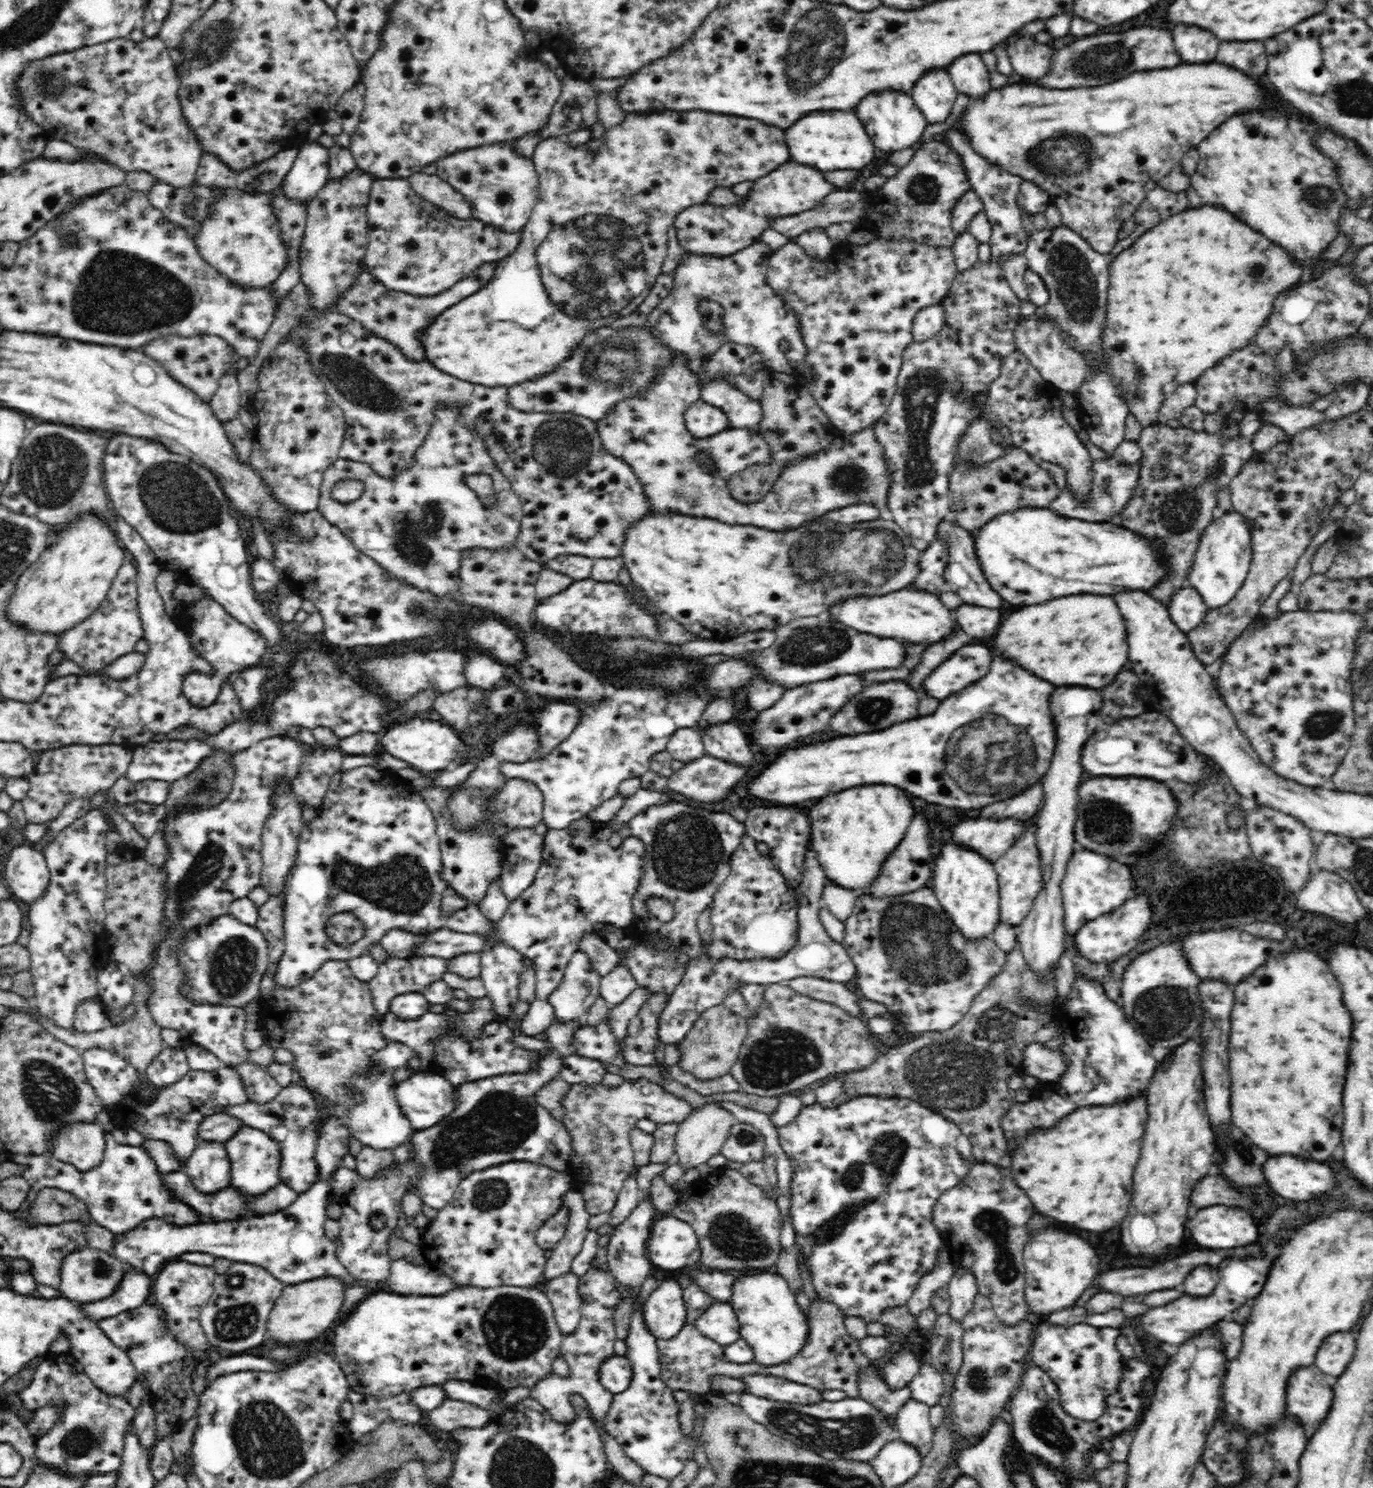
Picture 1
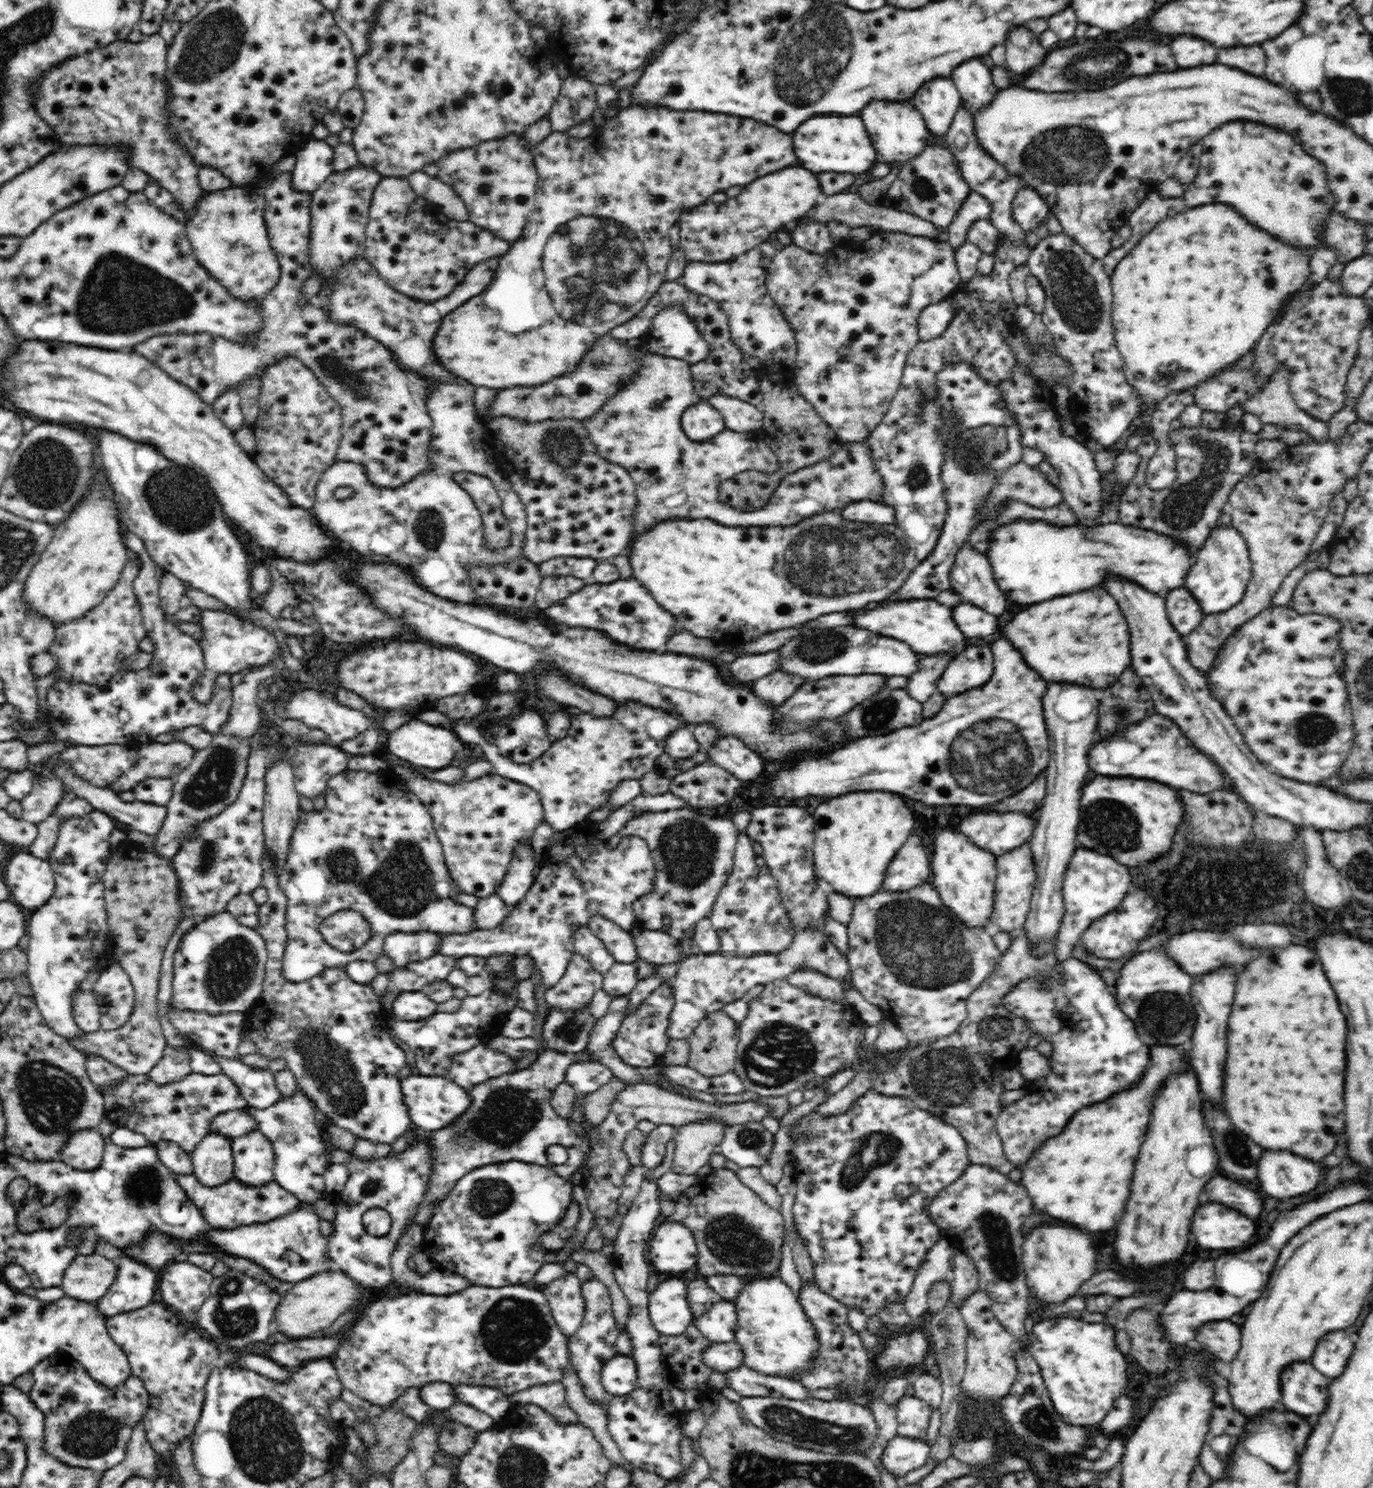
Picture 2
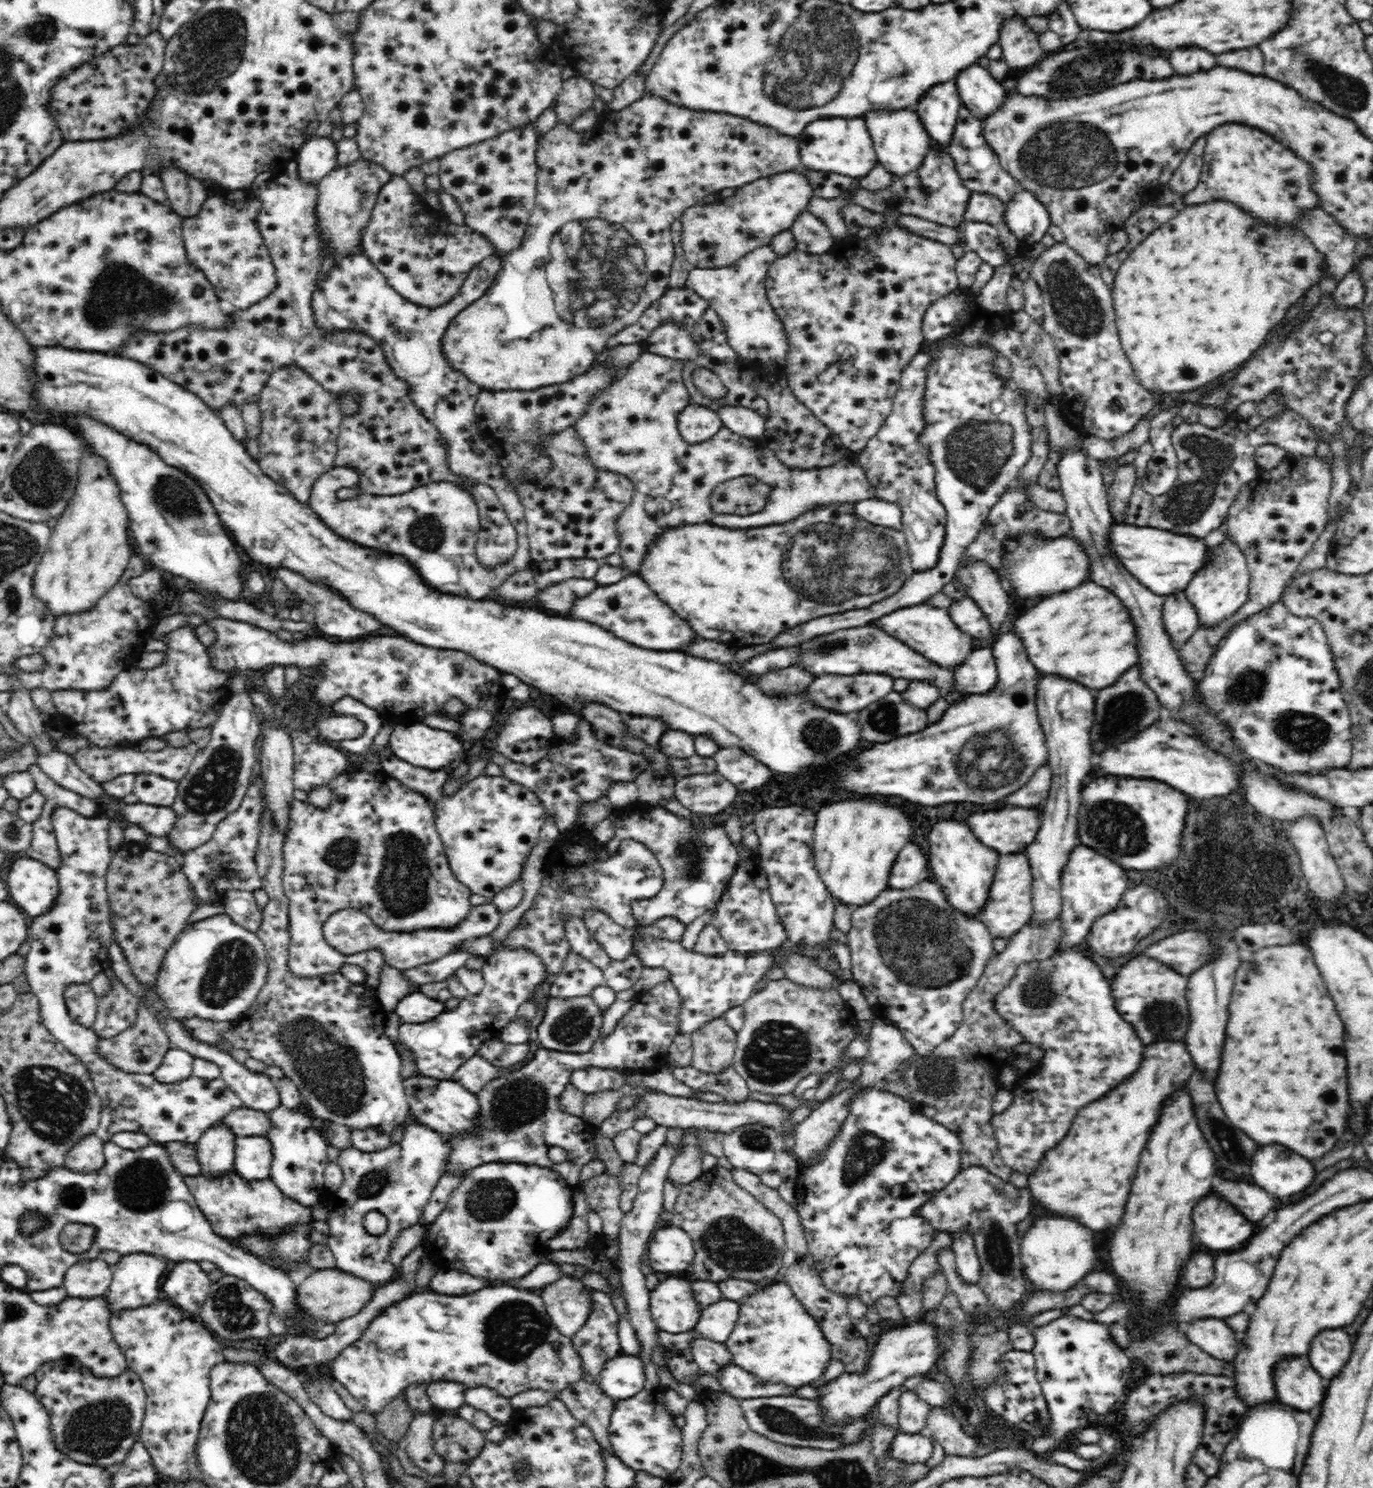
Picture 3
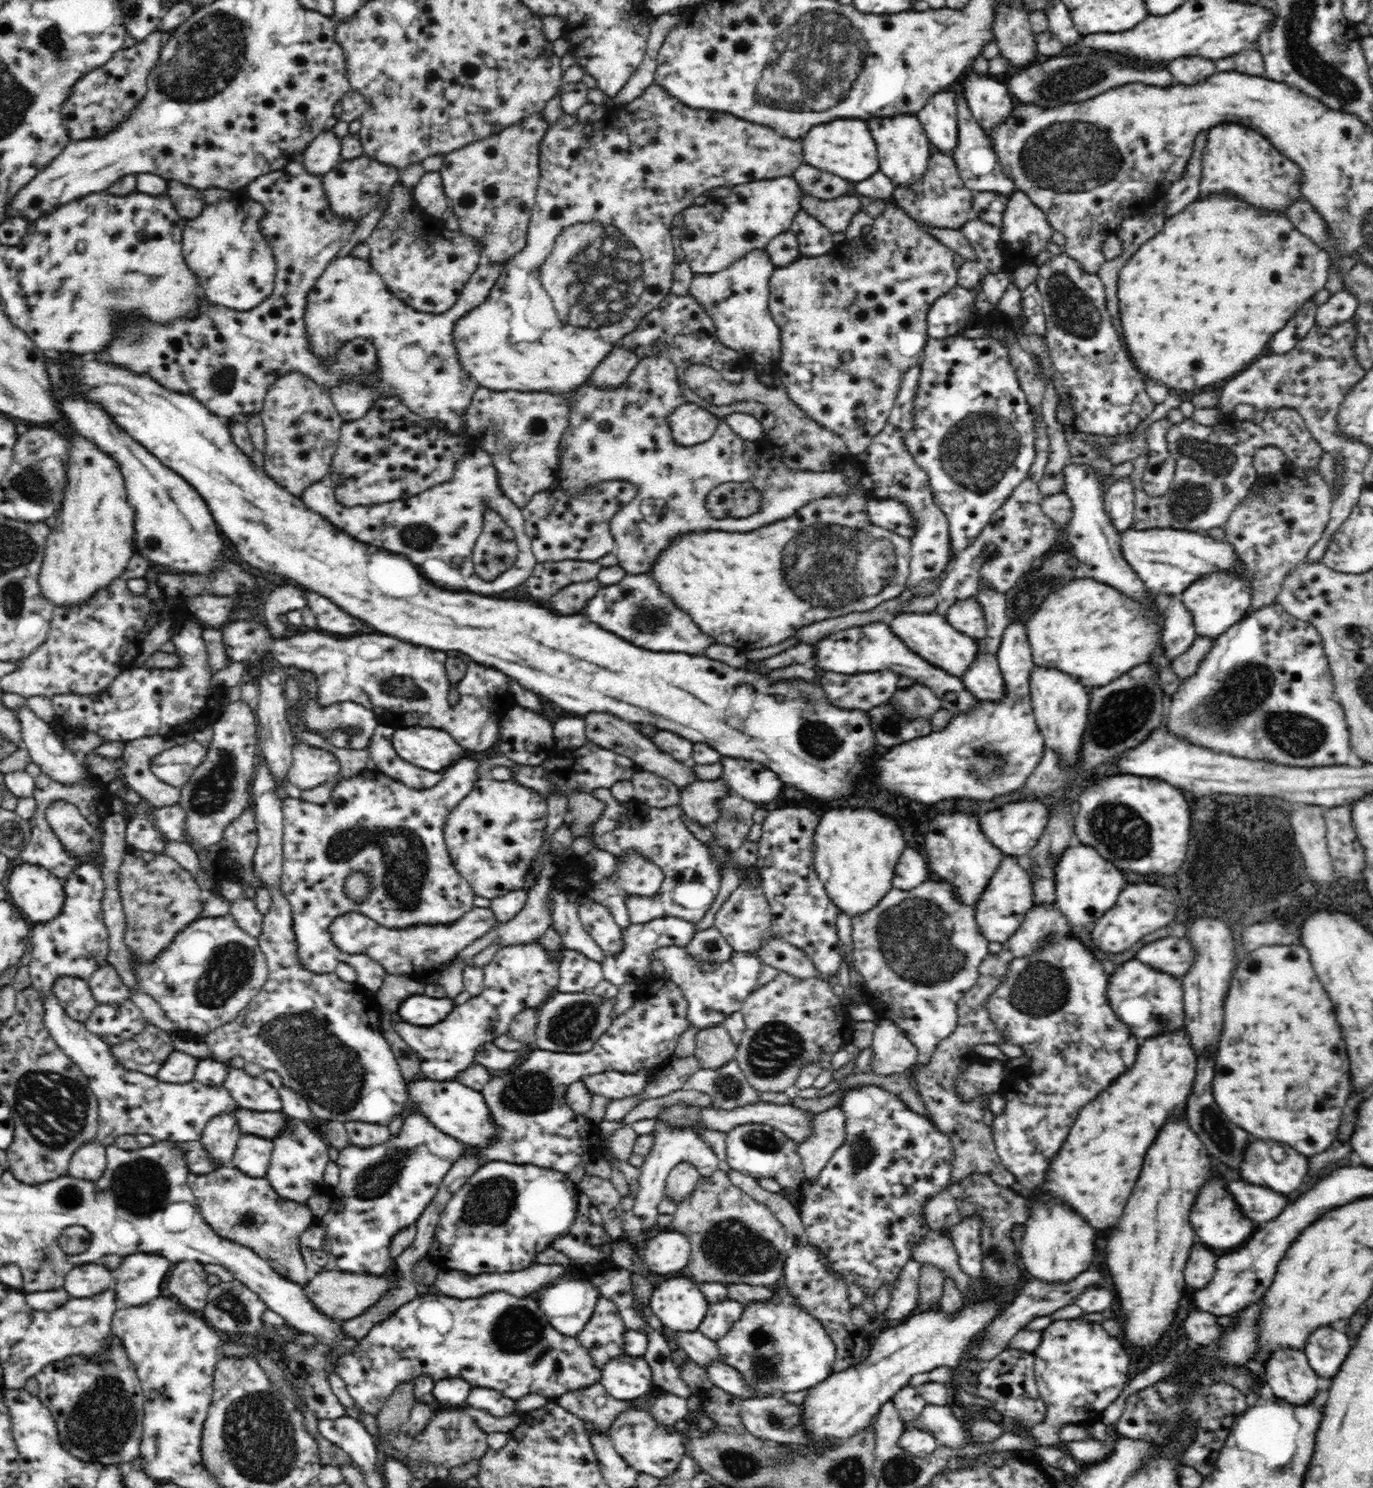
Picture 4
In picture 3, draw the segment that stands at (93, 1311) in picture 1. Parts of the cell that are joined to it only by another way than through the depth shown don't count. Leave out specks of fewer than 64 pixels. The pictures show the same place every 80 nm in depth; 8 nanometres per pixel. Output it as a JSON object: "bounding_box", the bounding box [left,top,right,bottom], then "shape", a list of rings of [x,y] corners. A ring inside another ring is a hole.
{"bounding_box":[107,1253,171,1311],"shape":[[[137,1253],[126,1255],[113,1267],[113,1280],[107,1292],[108,1304],[112,1311],[136,1309],[148,1306],[158,1299],[164,1277],[171,1263],[162,1257],[147,1256]]]}

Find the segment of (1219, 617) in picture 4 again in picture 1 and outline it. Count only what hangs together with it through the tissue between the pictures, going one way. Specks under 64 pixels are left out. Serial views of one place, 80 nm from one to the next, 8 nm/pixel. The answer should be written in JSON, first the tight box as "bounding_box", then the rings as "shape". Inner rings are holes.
{"bounding_box":[1185,512,1251,610],"shape":[[[1230,512],[1228,516],[1213,520],[1203,530],[1185,585],[1198,591],[1208,610],[1224,606],[1242,588],[1250,570],[1251,558],[1249,522],[1246,521],[1246,517],[1242,517],[1242,514]]]}

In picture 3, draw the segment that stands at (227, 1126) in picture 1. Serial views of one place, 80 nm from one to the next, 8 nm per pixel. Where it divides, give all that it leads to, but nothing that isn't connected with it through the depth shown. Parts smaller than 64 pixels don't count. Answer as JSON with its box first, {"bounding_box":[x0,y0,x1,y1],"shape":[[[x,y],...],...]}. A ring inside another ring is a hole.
{"bounding_box":[220,1106,271,1137],"shape":[[[244,1106],[232,1110],[230,1114],[221,1118],[220,1121],[225,1126],[229,1126],[236,1137],[246,1135],[262,1135],[266,1137],[271,1129],[271,1118],[268,1112],[252,1110]]]}

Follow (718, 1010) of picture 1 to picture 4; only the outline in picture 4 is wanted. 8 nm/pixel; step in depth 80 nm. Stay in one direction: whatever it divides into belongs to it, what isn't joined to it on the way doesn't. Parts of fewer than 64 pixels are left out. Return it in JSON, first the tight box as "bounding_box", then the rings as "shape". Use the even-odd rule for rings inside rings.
{"bounding_box":[695,1025,737,1068],"shape":[[[723,1025],[700,1029],[696,1037],[695,1056],[701,1068],[720,1068],[736,1057],[737,1047]]]}

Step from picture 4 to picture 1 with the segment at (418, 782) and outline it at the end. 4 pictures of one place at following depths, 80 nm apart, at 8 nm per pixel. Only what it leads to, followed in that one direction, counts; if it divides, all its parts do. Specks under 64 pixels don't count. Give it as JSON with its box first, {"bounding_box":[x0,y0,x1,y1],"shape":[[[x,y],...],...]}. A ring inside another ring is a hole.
{"bounding_box":[414,778,543,905],"shape":[[[512,778],[497,790],[496,793],[490,796],[490,802],[486,802],[486,810],[483,810],[483,820],[474,826],[474,830],[456,830],[452,828],[453,822],[450,816],[450,802],[451,795],[458,790],[457,787],[448,788],[440,786],[425,787],[424,789],[414,789],[418,792],[420,797],[424,799],[426,805],[432,811],[435,818],[435,825],[437,828],[437,836],[440,840],[441,859],[444,870],[441,872],[441,877],[445,880],[446,885],[455,894],[462,896],[466,902],[473,905],[478,905],[488,892],[490,883],[500,880],[502,870],[502,863],[504,862],[503,842],[506,836],[510,834],[511,830],[520,830],[520,828],[534,828],[537,824],[543,822],[543,795],[541,790],[533,782],[526,779]]]}

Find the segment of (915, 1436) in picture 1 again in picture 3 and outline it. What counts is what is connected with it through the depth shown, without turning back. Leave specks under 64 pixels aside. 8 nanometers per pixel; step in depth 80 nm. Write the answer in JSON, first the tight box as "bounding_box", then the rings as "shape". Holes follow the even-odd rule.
{"bounding_box":[899,1389,931,1433],"shape":[[[904,1389],[899,1397],[899,1432],[916,1433],[924,1432],[924,1420],[928,1416],[931,1406],[921,1400],[916,1392]]]}

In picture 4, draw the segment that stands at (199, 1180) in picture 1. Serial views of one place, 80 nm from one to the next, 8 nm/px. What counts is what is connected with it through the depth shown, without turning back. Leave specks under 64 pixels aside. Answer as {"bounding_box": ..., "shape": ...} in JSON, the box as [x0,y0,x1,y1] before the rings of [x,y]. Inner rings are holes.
{"bounding_box":[200,1110,242,1166],"shape":[[[234,1110],[210,1118],[200,1137],[203,1148],[207,1150],[207,1156],[219,1166],[230,1164],[238,1139],[242,1136],[233,1114]]]}

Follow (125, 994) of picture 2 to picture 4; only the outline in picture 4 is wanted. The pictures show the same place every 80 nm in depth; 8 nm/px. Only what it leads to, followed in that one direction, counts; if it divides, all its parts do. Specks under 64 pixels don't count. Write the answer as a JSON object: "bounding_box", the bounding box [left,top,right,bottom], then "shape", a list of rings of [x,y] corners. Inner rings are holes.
{"bounding_box":[84,999,148,1048],"shape":[[[132,999],[118,1005],[96,1005],[84,1020],[84,1027],[96,1035],[110,1048],[133,1041],[148,1024],[142,1011]]]}

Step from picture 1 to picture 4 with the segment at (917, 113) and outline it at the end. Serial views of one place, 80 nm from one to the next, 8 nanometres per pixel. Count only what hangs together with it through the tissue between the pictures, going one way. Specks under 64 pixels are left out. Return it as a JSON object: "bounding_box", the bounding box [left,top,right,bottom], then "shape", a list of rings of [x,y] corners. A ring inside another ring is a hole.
{"bounding_box":[868,115,931,188],"shape":[[[917,115],[871,118],[868,126],[878,144],[879,171],[888,176],[896,188],[906,188],[908,184],[917,183],[923,178],[929,165],[931,144]]]}

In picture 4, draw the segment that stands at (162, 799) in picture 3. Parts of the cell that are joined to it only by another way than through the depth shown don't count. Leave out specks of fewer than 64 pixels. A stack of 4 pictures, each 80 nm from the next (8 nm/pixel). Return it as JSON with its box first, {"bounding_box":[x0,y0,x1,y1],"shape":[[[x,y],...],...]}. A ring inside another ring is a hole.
{"bounding_box":[121,736,182,809],"shape":[[[161,736],[144,737],[124,743],[121,758],[125,764],[124,777],[129,789],[136,791],[156,809],[176,805],[182,796],[181,790],[161,782],[150,769],[150,761],[155,756],[176,744],[173,737]]]}

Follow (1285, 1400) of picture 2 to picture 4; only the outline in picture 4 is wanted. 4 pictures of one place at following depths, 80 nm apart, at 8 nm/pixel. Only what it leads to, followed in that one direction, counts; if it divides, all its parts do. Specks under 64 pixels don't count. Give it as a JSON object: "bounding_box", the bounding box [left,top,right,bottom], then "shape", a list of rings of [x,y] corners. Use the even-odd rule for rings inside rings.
{"bounding_box":[1264,1348,1319,1405],"shape":[[[1279,1348],[1264,1367],[1264,1382],[1277,1398],[1306,1405],[1316,1397],[1319,1376],[1302,1350]]]}

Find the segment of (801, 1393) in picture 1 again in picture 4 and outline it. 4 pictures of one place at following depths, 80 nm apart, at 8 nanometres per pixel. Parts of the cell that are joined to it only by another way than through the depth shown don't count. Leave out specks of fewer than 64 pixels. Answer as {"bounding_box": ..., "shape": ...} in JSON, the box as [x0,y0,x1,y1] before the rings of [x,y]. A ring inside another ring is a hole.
{"bounding_box":[704,1360,755,1399],"shape":[[[712,1360],[704,1370],[707,1373],[710,1382],[713,1383],[713,1386],[718,1387],[733,1396],[740,1396],[742,1399],[755,1398],[755,1394],[745,1386],[744,1379],[740,1379],[736,1369],[725,1365],[719,1360]]]}

